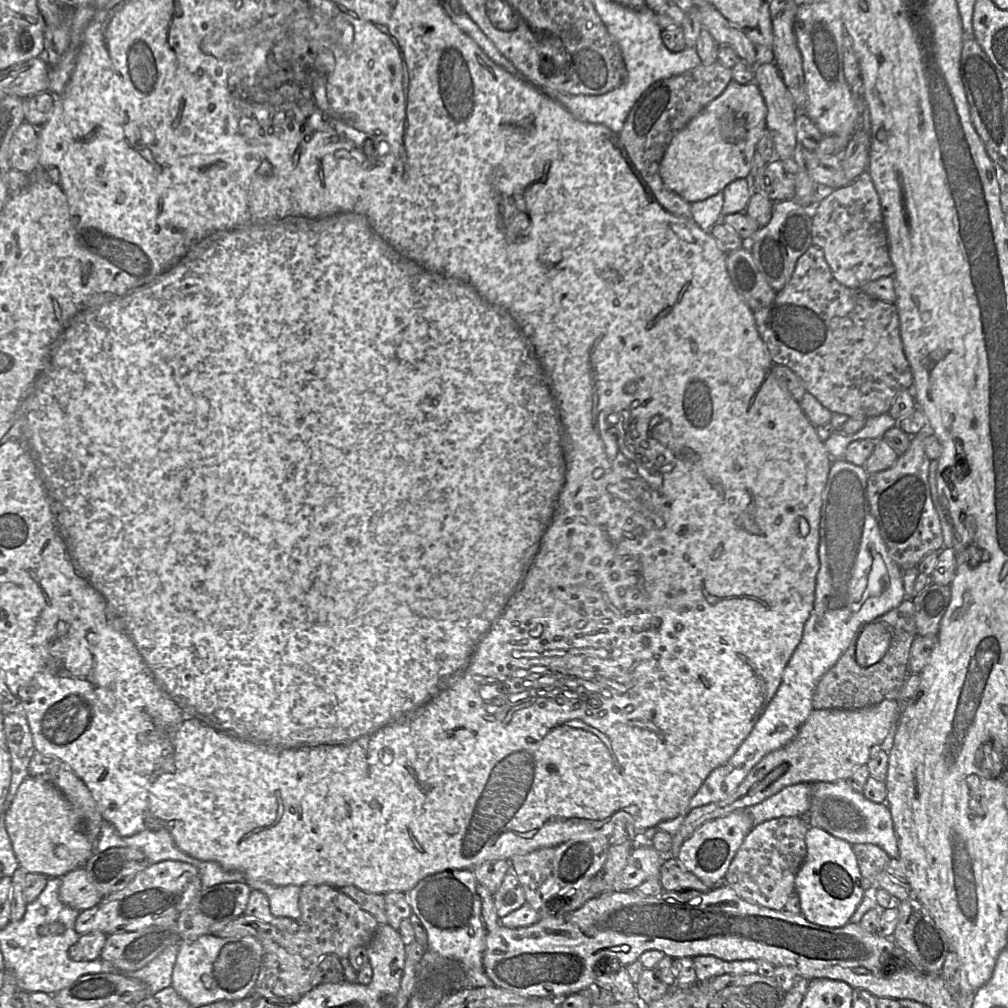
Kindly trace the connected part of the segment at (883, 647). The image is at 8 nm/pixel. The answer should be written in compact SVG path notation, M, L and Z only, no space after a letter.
M869 622L864 624L864 632L856 648L856 660L862 667L869 667L879 662L887 652L892 630L885 624Z

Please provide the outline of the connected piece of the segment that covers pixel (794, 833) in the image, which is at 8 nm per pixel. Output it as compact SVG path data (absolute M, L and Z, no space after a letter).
M802 817L774 818L755 826L734 856L724 882L747 902L777 911L784 910L789 897L795 892L796 876L807 855L805 836L808 829L809 826Z

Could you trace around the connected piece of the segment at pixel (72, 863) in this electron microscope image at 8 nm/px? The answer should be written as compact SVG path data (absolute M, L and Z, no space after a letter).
M28 776L19 786L6 811L5 824L20 867L27 872L63 877L84 867L94 853L94 844L73 804L52 783Z

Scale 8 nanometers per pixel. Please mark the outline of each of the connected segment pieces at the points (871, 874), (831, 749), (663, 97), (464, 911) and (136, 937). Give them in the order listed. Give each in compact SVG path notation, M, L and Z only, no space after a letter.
M873 844L854 845L853 851L861 872L864 891L872 887L877 889L877 875L886 870L891 858L883 849Z
M887 699L859 710L813 710L795 738L765 756L732 795L725 800L689 810L678 831L672 835L671 856L676 857L684 841L703 824L761 803L787 786L849 780L858 767L868 763L876 749L891 746L901 709L899 699Z
M718 60L713 64L699 64L681 74L661 79L646 89L632 106L625 119L623 129L618 134L619 143L624 149L632 166L650 188L657 202L675 216L692 218L690 203L668 189L659 174L660 162L673 137L694 119L711 101L720 96L732 80L732 69L725 67Z
M450 869L426 876L406 895L412 911L423 923L428 936L428 950L457 963L461 976L454 989L496 986L483 966L487 928L482 916L478 881L472 869Z
M176 924L107 935L100 958L113 963L118 971L130 974L140 970L171 945L179 945L181 938Z

